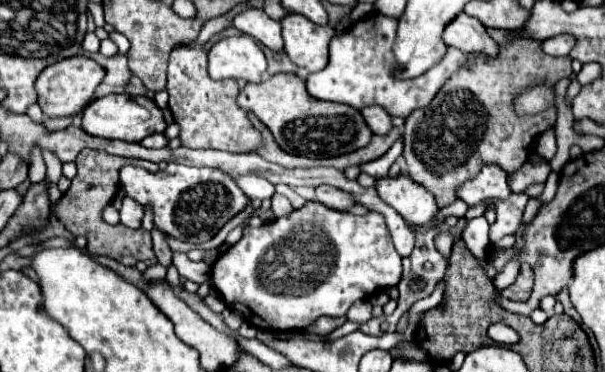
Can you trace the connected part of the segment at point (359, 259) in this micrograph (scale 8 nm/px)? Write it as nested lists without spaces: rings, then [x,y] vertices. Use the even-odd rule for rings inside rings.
[[[307,203],[289,215],[283,215],[261,227],[245,227],[239,243],[229,247],[211,267],[213,287],[223,295],[229,309],[243,315],[247,323],[265,331],[307,329],[319,317],[341,317],[347,309],[379,289],[395,287],[401,281],[401,257],[395,251],[383,215],[365,213],[351,215],[323,207],[321,203]]]

